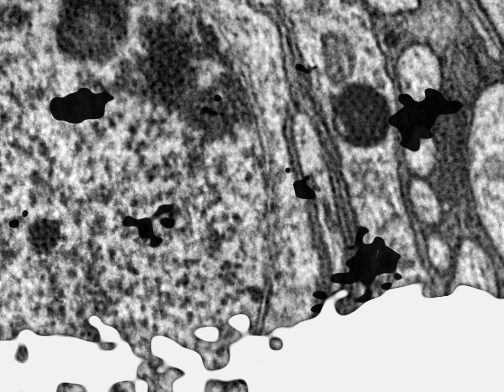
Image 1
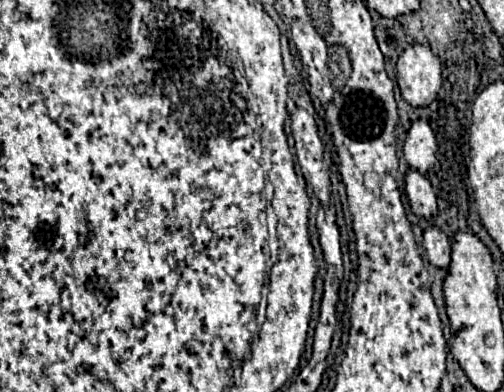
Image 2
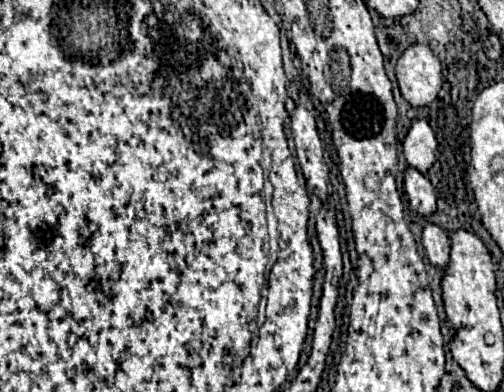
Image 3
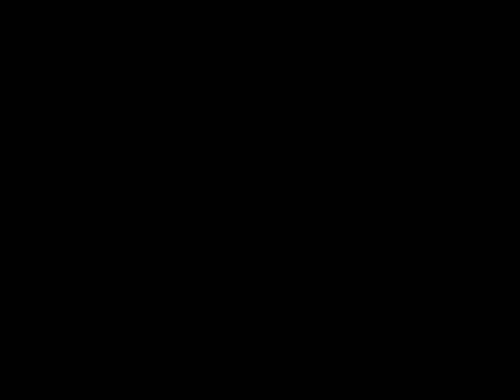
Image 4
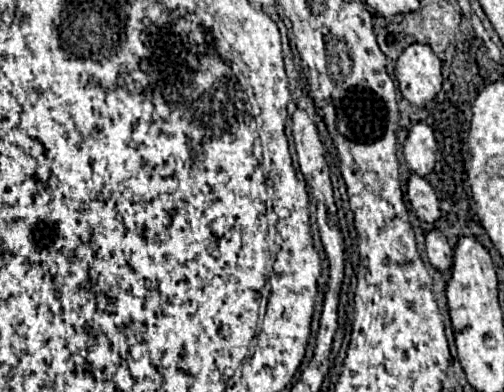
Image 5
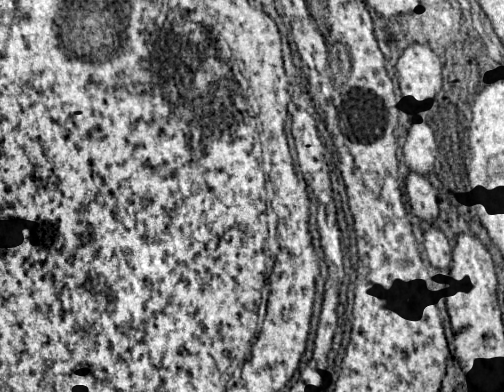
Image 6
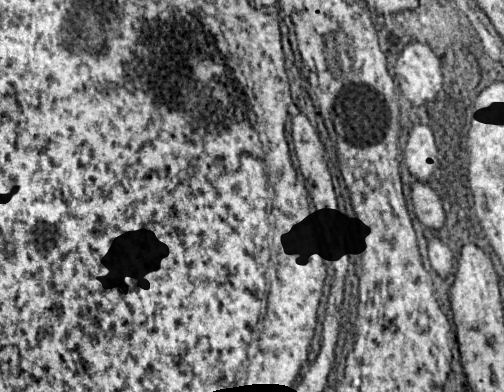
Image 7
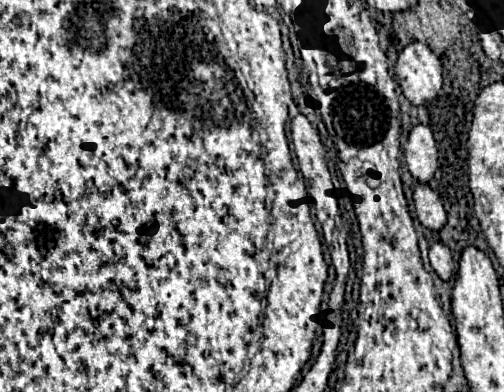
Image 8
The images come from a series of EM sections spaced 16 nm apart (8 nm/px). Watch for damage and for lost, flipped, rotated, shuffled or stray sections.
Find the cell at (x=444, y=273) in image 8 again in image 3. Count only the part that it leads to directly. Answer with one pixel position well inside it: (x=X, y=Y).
(x=435, y=241)

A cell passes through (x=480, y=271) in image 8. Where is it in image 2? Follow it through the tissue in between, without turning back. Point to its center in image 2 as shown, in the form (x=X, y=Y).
(x=470, y=291)

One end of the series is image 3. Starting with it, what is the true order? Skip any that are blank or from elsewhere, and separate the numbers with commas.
3, 2, 6, 5, 1, 7, 8

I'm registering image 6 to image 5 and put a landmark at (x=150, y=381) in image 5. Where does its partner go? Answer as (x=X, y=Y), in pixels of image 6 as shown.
(x=150, y=381)

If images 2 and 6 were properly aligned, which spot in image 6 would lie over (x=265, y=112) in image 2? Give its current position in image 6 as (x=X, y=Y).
(x=265, y=112)

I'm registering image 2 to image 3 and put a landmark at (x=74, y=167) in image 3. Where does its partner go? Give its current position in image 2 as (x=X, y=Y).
(x=74, y=167)

